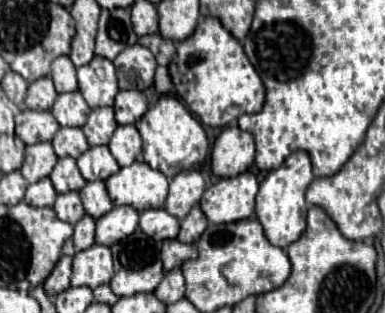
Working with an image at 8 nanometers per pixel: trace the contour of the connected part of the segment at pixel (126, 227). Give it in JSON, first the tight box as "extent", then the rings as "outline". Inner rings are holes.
{"extent":[96,206,138,246],"outline":[[[116,206],[104,218],[96,220],[96,244],[112,246],[128,238],[138,226],[138,212],[132,206]]]}

